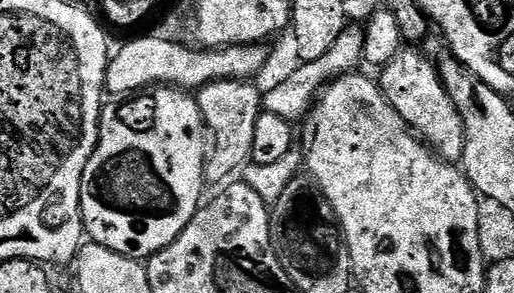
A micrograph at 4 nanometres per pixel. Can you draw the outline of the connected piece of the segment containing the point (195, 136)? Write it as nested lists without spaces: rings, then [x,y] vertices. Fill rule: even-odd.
[[[162,84],[152,92],[141,92],[128,100],[122,101],[118,110],[112,110],[109,104],[101,108],[101,131],[97,137],[97,146],[93,150],[91,160],[87,160],[87,168],[83,168],[83,184],[81,185],[81,221],[85,224],[85,234],[88,241],[97,242],[99,245],[109,248],[112,252],[121,253],[125,257],[148,260],[158,254],[163,248],[167,248],[187,228],[187,224],[196,216],[203,205],[201,193],[207,189],[205,180],[205,155],[207,153],[207,131],[205,129],[205,117],[196,97],[192,93],[180,88],[174,88],[168,84]]]

